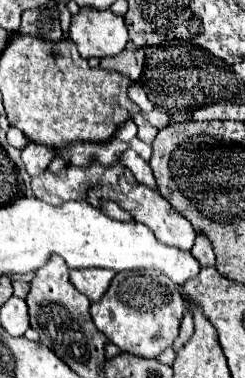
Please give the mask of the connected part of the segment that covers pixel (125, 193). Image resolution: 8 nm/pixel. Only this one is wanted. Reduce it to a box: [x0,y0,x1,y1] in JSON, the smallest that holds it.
[31,162,195,250]

